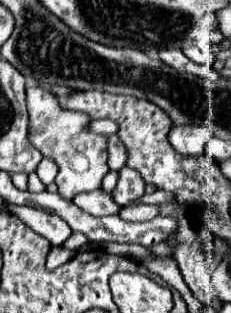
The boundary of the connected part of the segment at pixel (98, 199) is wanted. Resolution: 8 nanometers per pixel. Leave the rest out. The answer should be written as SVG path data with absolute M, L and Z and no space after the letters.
M104 191L78 193L72 201L74 201L82 211L86 211L86 213L90 213L90 215L96 215L96 217L116 215L116 213L120 211L120 205L116 205L116 203L110 199L110 193L104 193Z

